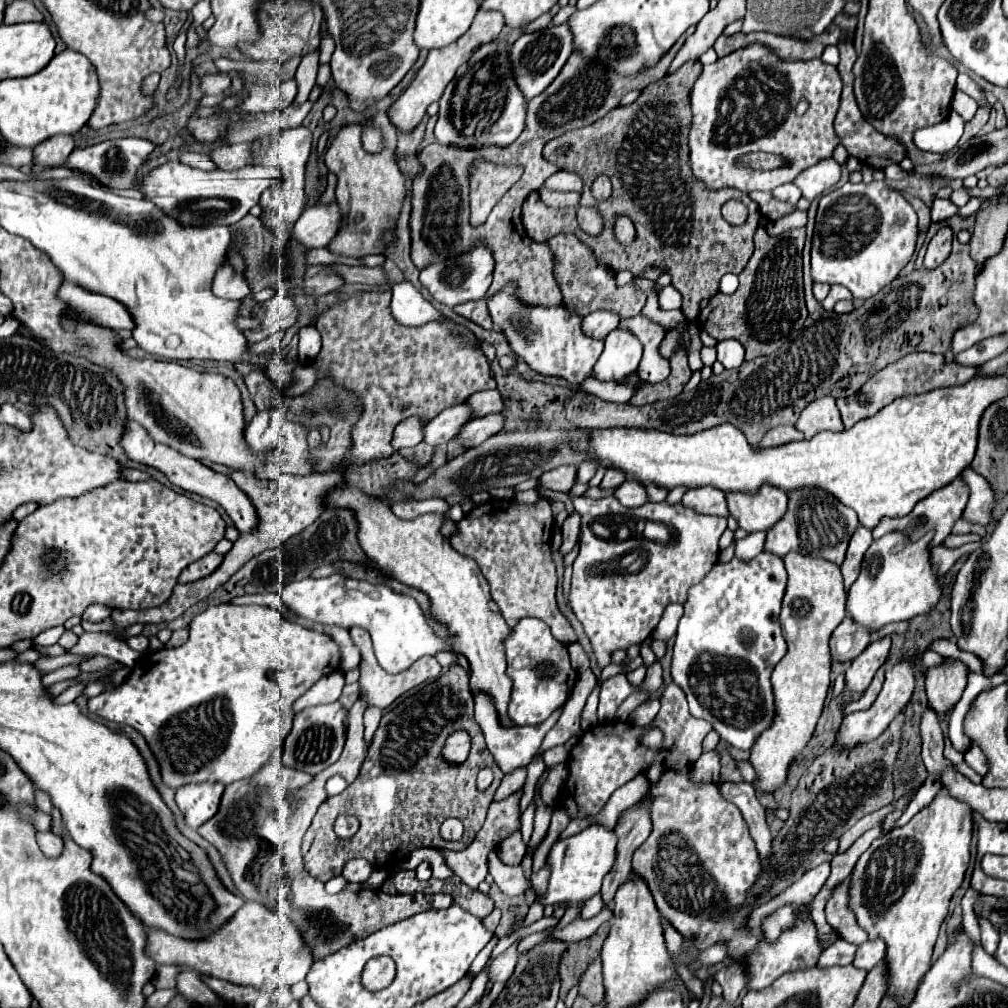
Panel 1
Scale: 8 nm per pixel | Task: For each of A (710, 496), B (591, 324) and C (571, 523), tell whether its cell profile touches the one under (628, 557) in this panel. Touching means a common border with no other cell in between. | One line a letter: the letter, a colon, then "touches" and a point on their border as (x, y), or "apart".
A: touches (701, 512)
B: apart
C: touches (580, 523)

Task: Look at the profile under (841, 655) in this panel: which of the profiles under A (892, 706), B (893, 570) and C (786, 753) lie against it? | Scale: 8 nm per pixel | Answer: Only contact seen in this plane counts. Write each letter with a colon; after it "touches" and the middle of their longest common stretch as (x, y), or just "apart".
A: apart
B: touches (858, 623)
C: touches (829, 638)

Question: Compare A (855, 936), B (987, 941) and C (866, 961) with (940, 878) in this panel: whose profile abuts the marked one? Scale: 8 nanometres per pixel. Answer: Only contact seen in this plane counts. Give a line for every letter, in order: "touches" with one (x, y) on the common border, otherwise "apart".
A: touches (854, 911)
B: apart
C: touches (881, 941)

